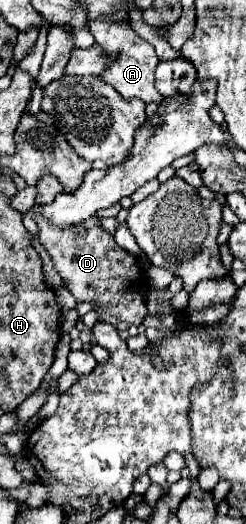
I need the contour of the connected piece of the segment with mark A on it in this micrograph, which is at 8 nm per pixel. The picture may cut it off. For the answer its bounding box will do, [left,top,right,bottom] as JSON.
[88,18,164,104]

